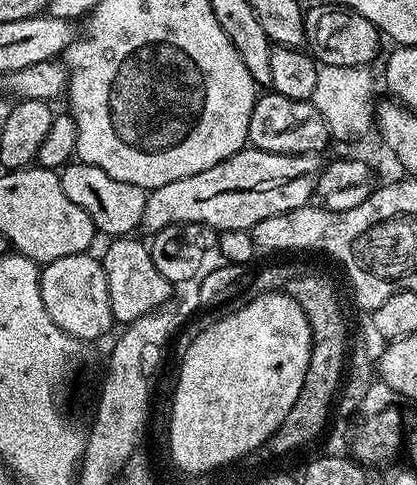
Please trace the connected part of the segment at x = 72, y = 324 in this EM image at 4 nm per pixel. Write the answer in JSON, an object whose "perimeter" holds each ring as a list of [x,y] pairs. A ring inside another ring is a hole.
{"perimeter":[[[92,252],[63,255],[63,259],[44,262],[39,291],[47,315],[67,335],[82,343],[97,341],[115,325],[111,311],[111,291],[107,289],[107,271]]]}

